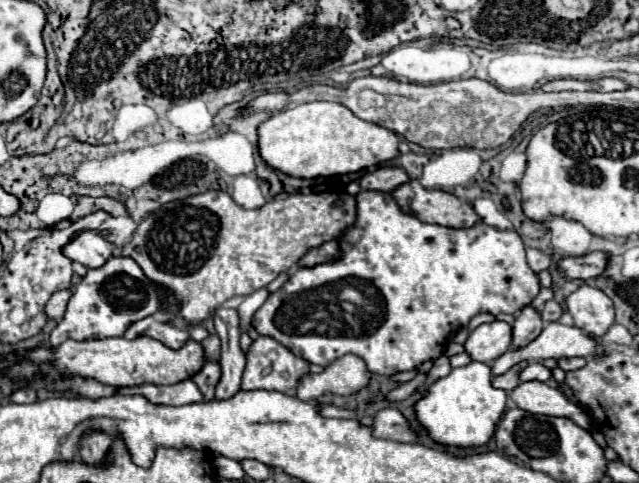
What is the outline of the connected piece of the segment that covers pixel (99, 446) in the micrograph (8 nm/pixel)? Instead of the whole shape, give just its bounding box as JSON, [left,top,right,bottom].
[78,430,112,464]

